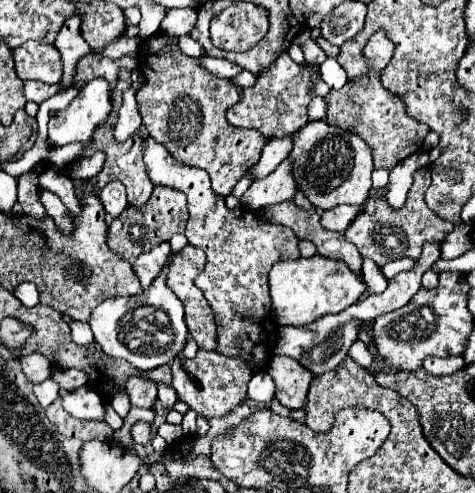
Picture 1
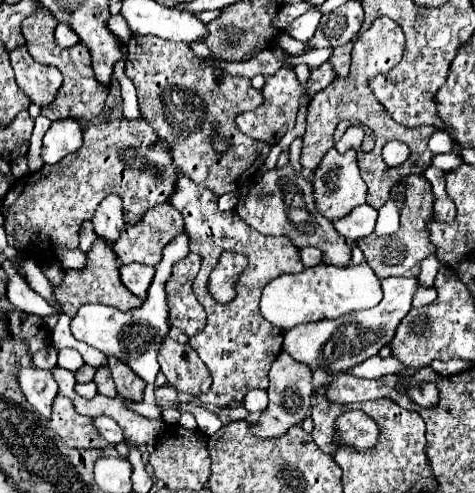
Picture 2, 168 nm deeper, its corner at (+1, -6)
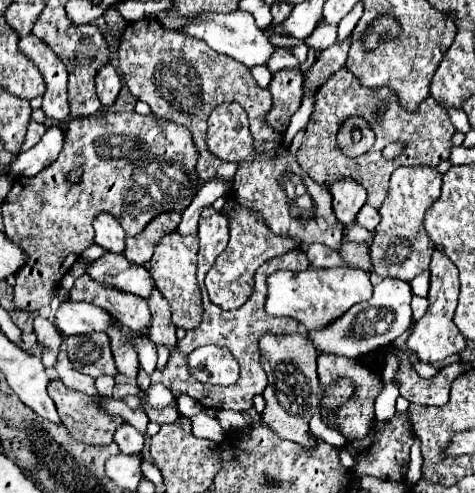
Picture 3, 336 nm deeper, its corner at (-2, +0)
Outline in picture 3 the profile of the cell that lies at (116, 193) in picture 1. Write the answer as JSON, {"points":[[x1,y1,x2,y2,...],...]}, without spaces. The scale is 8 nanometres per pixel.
{"points":[[98,214,94,218,94,230,96,230,96,244,102,246,106,252,124,252,124,240,126,234,122,226,112,218,112,214]]}

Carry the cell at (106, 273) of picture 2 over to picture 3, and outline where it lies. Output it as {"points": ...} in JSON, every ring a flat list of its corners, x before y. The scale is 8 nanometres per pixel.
{"points":[[88,274,80,276,70,290,72,302,88,302,102,310,106,310,110,316,114,316,122,326,130,328,134,334,146,334,150,326,150,310,146,300,140,300,132,294,120,294,118,290,108,290,106,286,100,286,98,282,92,282]]}

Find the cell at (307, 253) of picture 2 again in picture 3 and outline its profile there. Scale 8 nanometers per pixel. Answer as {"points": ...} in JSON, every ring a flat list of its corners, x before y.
{"points":[[310,244,306,248,306,256,308,256,308,262,312,268,336,268,336,266,348,266,338,250,332,250,324,244]]}

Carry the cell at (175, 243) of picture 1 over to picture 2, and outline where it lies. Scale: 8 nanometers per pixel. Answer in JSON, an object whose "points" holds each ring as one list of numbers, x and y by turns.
{"points":[[185,234,173,238,163,248,163,260,157,266,157,274,149,286,147,298,143,306,121,312,115,306,103,306,103,304,85,304,79,308,77,316,71,320,71,332,77,340,87,342,89,346,101,350,105,356,115,356,123,364,127,364,139,378,143,378,147,384,155,382,155,376,159,374,159,350,169,334,169,304,167,304,167,290,165,282,171,276,171,268,175,262,183,260,189,254,189,238]]}

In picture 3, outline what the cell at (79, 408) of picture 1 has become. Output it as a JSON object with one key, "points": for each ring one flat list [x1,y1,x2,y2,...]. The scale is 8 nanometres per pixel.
{"points":[[124,424,124,426,120,426,120,430,116,430,114,442,120,446,120,452,134,454,134,452,140,452,142,450,144,436,134,426]]}

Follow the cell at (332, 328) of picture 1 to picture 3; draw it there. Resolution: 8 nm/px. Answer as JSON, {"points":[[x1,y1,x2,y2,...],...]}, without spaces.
{"points":[[384,278,380,284,374,286,374,294,368,302,360,302,352,306,352,310,348,310,344,318,332,322,332,326,326,326,324,330,312,330,308,334,318,350,356,360,380,346,392,344,400,334,404,334,410,328,412,324,410,300,412,300,412,292,406,282,396,278]]}

